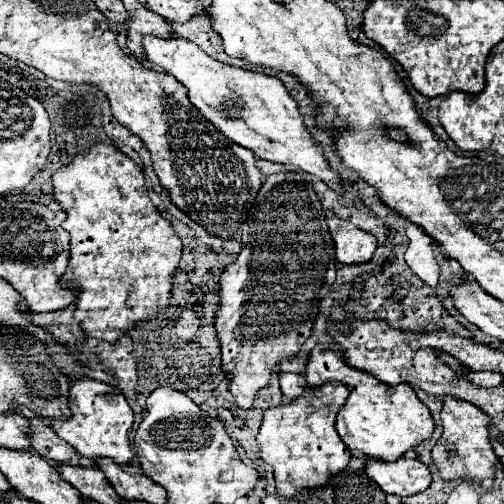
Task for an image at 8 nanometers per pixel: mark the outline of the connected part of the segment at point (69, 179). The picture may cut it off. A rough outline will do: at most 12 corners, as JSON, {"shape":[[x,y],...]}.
{"shape":[[141,166],[53,174],[73,318],[117,342],[171,304],[181,238]]}

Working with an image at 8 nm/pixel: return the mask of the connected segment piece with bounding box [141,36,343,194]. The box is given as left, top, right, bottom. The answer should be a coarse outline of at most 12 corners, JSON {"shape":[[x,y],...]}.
{"shape":[[145,36],[153,66],[257,158],[343,194],[279,78]]}

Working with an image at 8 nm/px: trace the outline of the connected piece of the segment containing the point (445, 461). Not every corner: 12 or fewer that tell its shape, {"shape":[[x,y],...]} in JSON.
{"shape":[[443,398],[431,450],[445,482],[493,482],[489,416]]}

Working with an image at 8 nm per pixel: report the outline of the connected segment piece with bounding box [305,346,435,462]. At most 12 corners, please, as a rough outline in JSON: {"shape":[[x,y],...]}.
{"shape":[[315,346],[313,390],[349,388],[337,432],[353,454],[393,462],[435,422],[411,386],[387,386]]}

